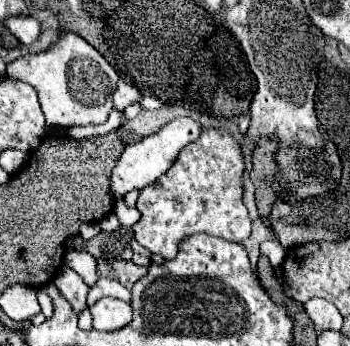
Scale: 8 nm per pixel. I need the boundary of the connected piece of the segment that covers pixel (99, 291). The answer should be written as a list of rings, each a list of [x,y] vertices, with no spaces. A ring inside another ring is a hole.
[[[97,279],[95,285],[89,287],[87,293],[87,305],[99,301],[101,297],[117,297],[121,301],[131,301],[131,291],[125,289],[123,285],[119,285],[113,279]]]

